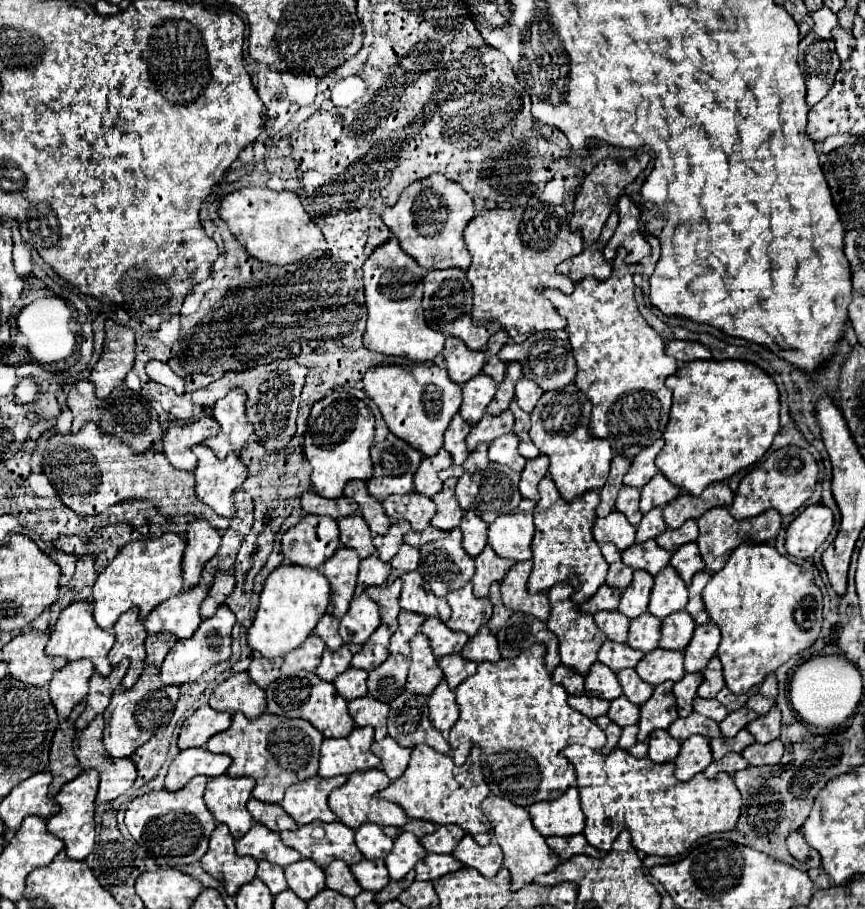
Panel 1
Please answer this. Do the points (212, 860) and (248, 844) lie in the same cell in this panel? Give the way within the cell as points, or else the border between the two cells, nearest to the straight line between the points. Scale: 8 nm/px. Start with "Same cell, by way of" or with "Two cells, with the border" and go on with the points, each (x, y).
Two cells, with the border (235, 840), (235, 851), (240, 856), (251, 856), (252, 858), (255, 858), (257, 862)

